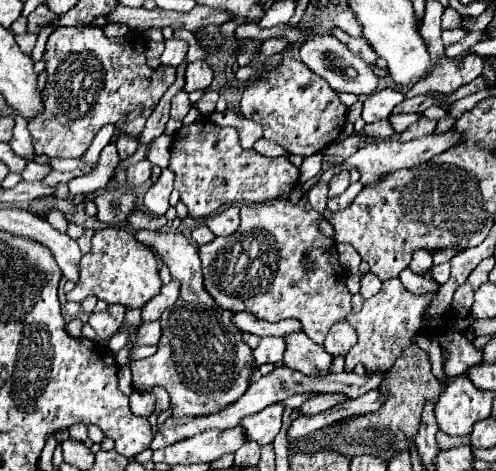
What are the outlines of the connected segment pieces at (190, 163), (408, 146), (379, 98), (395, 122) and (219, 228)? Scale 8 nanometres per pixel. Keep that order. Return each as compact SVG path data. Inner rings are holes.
M210 120L182 126L174 134L172 156L170 156L168 168L176 174L174 188L180 192L180 198L188 206L192 218L212 216L230 204L258 204L258 202L268 202L268 200L288 196L300 178L300 170L286 156L266 158L254 150L244 150L240 146L240 136L236 128L222 128Z
M444 132L444 134L438 134L438 136L436 134L430 134L430 136L424 136L424 138L416 138L412 142L398 142L398 140L378 140L378 142L370 142L368 146L364 146L358 152L354 152L352 156L348 156L342 164L336 164L326 174L322 174L319 181L329 183L330 178L344 168L346 172L358 170L360 176L362 176L362 186L372 186L372 184L380 182L382 178L394 174L400 168L416 168L416 166L428 162L432 156L448 150L450 146L454 146L458 142L460 142L460 134L456 134L456 132Z
M384 88L380 92L374 92L368 96L368 100L364 102L364 110L362 110L362 118L364 122L378 122L378 120L386 120L392 112L392 108L396 104L400 104L404 100L404 94L400 90L394 88Z
M396 114L390 118L392 126L394 126L394 132L396 134L402 134L406 128L410 128L414 122L418 122L422 118L422 114Z
M236 206L226 208L226 210L222 210L220 214L216 214L214 218L210 218L206 224L208 224L208 228L210 228L216 236L230 236L230 234L234 234L234 232L240 228L238 208L236 208Z

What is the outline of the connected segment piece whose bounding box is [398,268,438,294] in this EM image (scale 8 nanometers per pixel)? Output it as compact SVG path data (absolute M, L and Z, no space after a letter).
M404 268L400 272L400 282L414 294L424 294L424 292L436 292L438 290L438 284L434 280L426 280L426 278L420 278L418 274L410 272L408 268Z

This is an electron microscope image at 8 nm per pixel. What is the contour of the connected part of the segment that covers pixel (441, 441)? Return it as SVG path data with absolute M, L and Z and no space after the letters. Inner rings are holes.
M438 430L436 434L436 444L440 450L450 450L450 448L458 448L458 446L464 446L470 442L470 436L448 436L444 432Z

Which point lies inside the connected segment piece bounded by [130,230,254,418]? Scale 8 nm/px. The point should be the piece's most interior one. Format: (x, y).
(201, 360)

